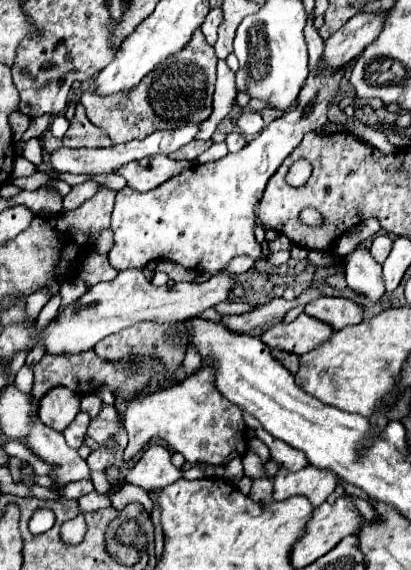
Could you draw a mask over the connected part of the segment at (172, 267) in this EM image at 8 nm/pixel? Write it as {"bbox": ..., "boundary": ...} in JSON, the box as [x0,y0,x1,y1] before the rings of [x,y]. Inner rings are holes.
{"bbox":[154,260,198,282],"boundary":[[[166,260],[166,262],[158,262],[154,272],[166,272],[166,274],[170,276],[170,280],[174,280],[174,282],[196,280],[196,276],[198,276],[198,272],[194,272],[194,270],[188,270],[188,268],[180,266],[180,264],[176,264],[176,262],[168,262],[168,260]]]}

